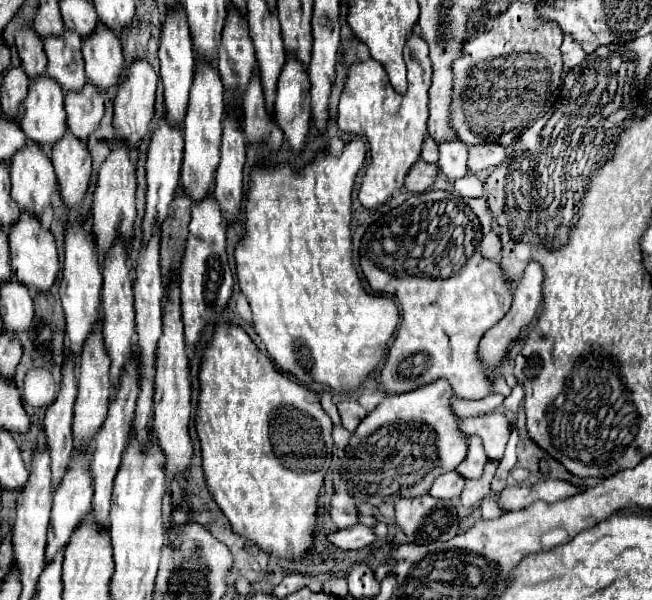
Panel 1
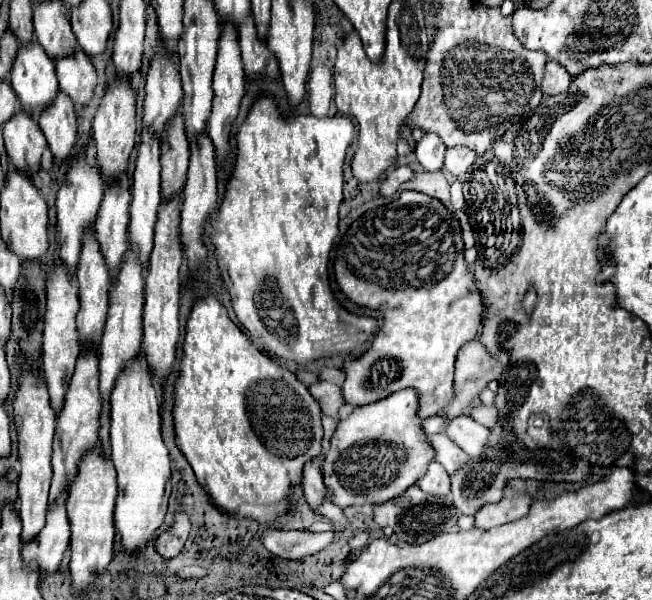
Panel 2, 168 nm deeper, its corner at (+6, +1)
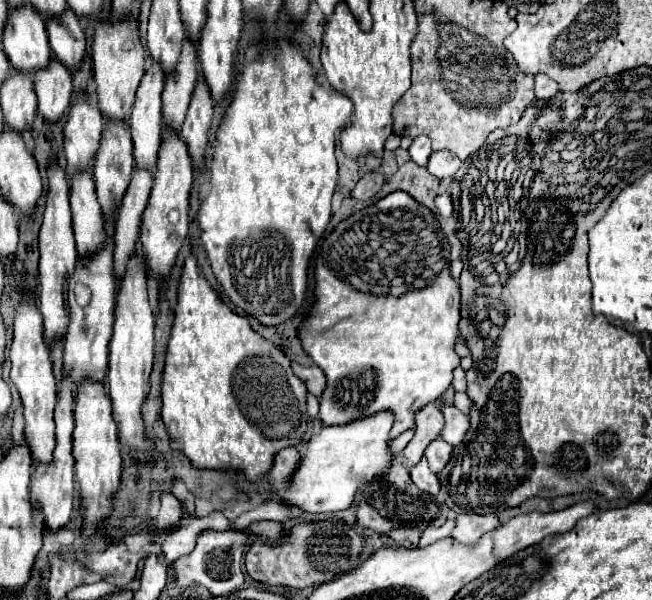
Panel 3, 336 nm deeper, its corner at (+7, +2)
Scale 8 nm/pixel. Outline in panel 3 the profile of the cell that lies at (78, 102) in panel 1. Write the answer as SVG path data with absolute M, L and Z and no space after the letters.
M67 9L63 25L47 25L47 33L57 61L63 63L69 73L77 73L85 57L85 33L79 25L79 19L71 17L71 11Z

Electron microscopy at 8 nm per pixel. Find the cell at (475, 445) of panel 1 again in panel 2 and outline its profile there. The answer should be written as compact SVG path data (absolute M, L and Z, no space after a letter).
M434 434L428 440L434 450L434 460L440 462L448 474L462 468L468 462L468 456L446 434Z

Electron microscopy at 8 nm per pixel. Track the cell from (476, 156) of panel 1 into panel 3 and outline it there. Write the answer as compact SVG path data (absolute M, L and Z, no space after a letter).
M443 149L443 151L433 151L431 157L429 157L429 163L427 163L427 171L429 171L431 175L439 177L439 179L443 179L443 177L453 177L459 167L461 167L461 159L459 159L455 153L447 151L447 149Z

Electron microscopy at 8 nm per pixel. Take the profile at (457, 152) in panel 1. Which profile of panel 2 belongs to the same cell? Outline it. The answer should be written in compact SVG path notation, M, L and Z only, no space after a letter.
M424 134L424 138L420 142L416 142L414 154L424 170L438 172L438 170L442 170L446 146L436 134Z

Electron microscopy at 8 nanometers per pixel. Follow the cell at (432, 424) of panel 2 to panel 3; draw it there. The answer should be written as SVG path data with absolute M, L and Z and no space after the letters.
M409 429L409 431L401 433L395 441L391 441L391 451L393 451L395 455L399 455L399 453L407 447L407 443L413 439L413 431L415 431L415 429Z

